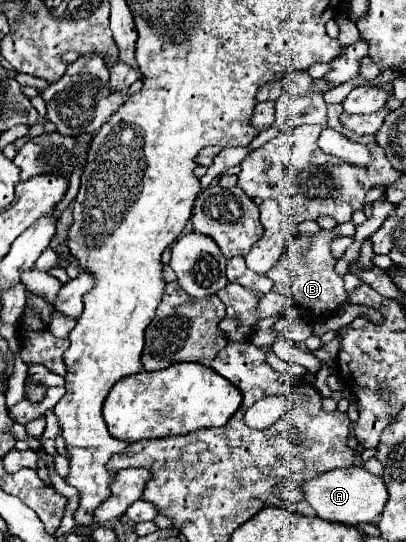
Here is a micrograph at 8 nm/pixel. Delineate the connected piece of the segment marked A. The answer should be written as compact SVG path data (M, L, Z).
M346 467L346 469L328 471L322 477L304 483L302 491L318 517L334 523L346 523L346 525L376 523L388 501L384 481L372 475L370 471L366 471L364 467Z

